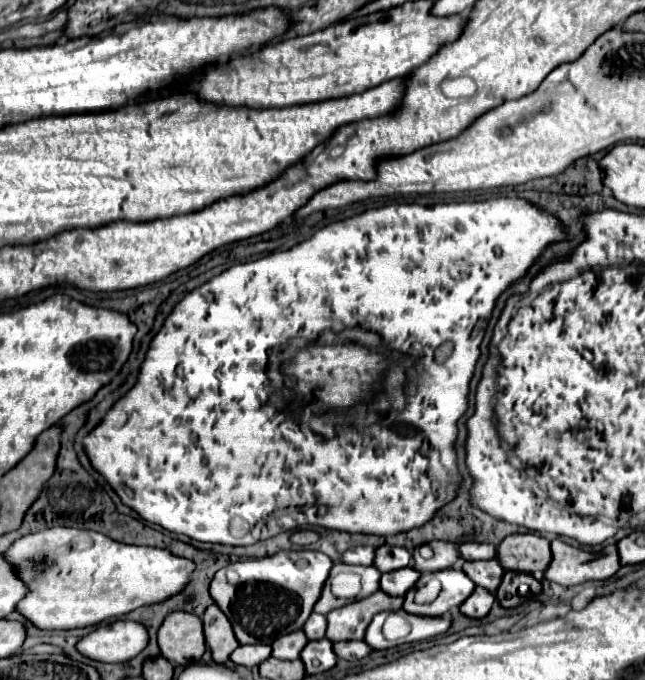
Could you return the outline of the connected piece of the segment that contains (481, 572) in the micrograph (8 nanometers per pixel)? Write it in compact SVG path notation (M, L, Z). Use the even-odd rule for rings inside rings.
M496 559L488 561L464 561L464 573L480 587L488 589L490 593L496 593L496 589L502 583L504 569Z

